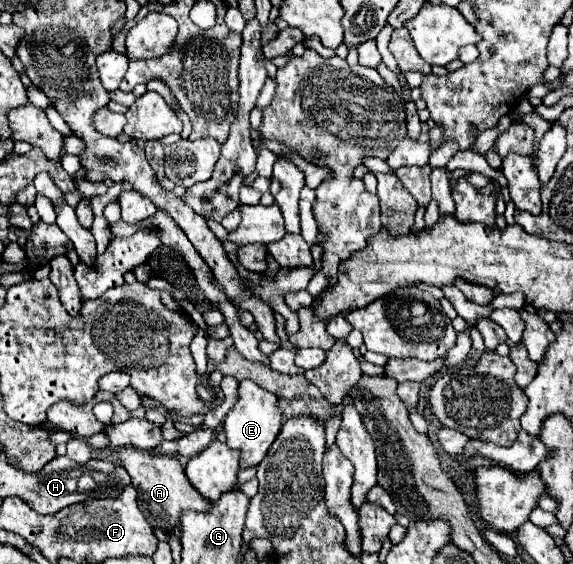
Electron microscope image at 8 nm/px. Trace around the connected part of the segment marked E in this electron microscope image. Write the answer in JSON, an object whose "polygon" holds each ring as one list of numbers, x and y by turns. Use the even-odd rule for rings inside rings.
{"polygon":[[253,380,239,382,237,402,227,414,223,422,223,430,227,436,227,446,237,448,241,452,241,468,259,464,265,458,265,452,277,438,277,432,281,432,281,418,283,418,283,412,275,394,261,390]]}

